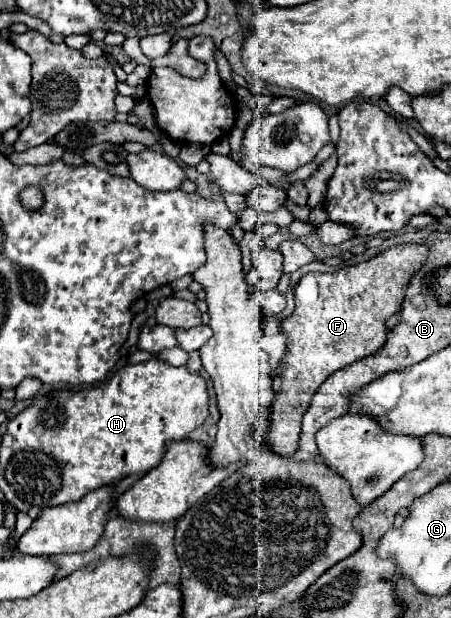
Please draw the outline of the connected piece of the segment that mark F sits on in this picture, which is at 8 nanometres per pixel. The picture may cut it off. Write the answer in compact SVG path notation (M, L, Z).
M397 245L377 257L341 269L337 273L317 273L319 297L311 305L297 305L295 311L281 321L281 333L287 339L283 357L287 381L271 403L271 423L265 435L267 447L279 457L291 457L299 443L301 417L309 407L319 385L337 369L343 369L381 349L387 337L387 319L395 315L405 297L405 285L425 263L427 247Z

